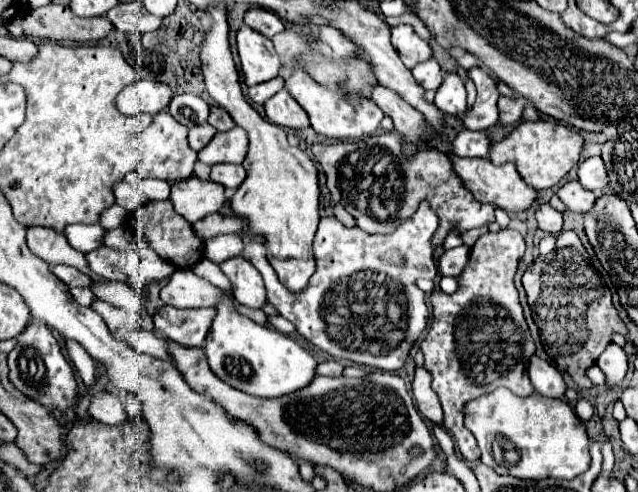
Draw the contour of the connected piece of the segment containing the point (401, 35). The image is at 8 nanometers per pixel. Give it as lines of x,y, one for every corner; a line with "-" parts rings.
397,25
391,31
393,47
397,49
399,59
405,63
407,69
413,69
417,63
431,59
431,47
427,41
419,39
409,25

